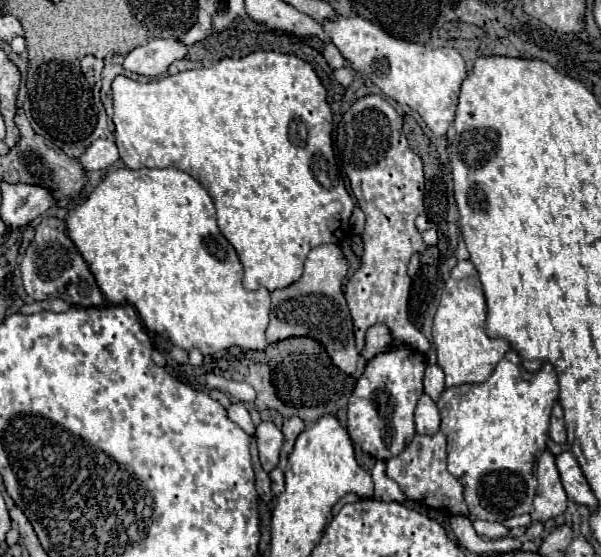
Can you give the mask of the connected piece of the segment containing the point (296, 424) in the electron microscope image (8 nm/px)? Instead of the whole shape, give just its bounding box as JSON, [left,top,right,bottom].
[282,416,304,454]

